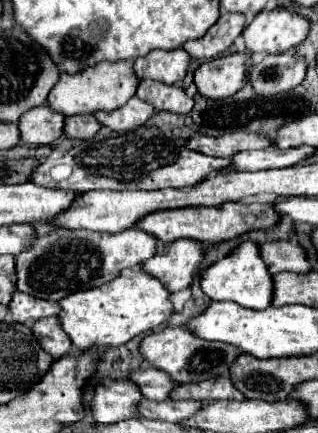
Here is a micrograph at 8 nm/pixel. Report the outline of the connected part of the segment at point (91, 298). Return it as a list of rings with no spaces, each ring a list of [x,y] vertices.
[[[136,265],[132,269],[120,271],[120,275],[116,279],[112,279],[110,283],[104,283],[104,285],[88,289],[88,291],[76,291],[76,293],[60,299],[58,301],[58,305],[60,305],[58,319],[60,319],[60,327],[68,333],[70,341],[82,351],[86,351],[90,347],[118,347],[118,345],[128,343],[132,337],[148,333],[148,331],[156,329],[160,323],[164,323],[174,311],[168,297],[170,297],[170,293],[164,289],[164,285],[158,283],[152,275],[144,273],[140,265]]]

